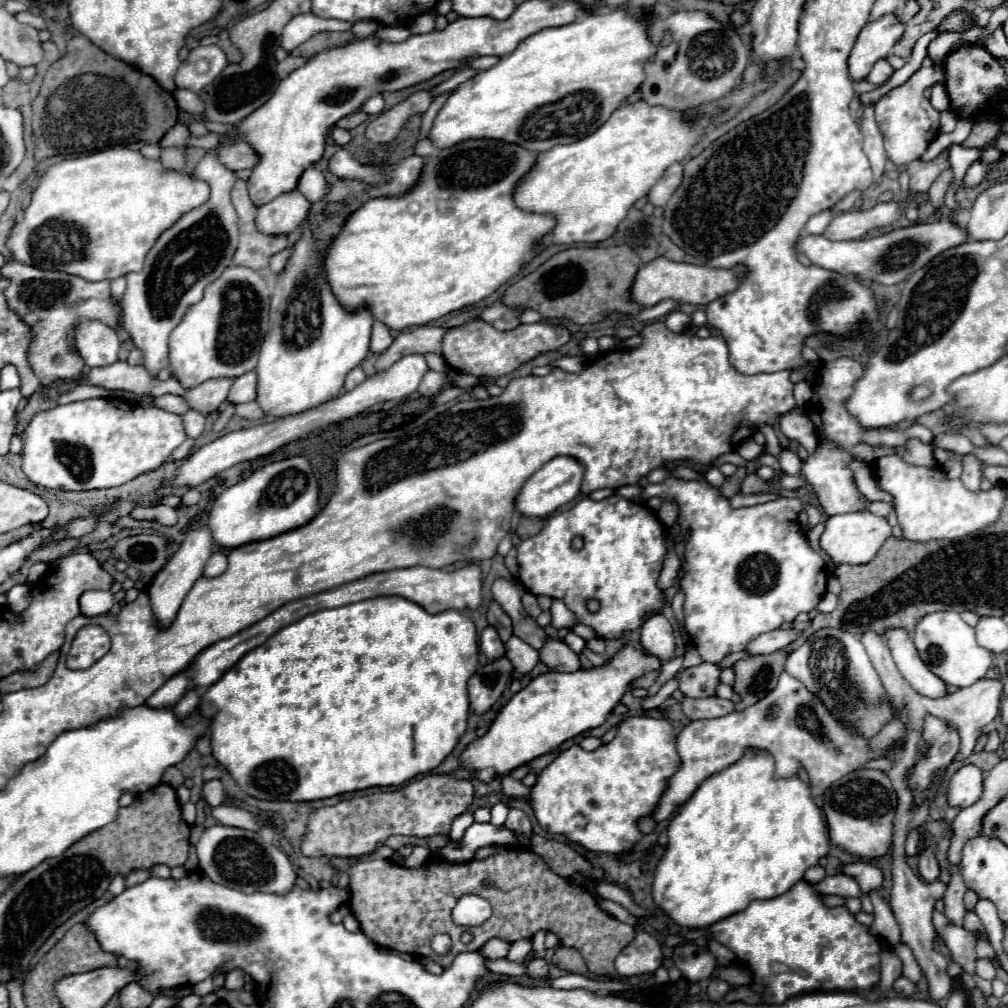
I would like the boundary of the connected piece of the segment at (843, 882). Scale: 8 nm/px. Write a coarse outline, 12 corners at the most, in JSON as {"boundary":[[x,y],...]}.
{"boundary":[[839,873],[813,885],[823,895],[861,899],[863,911],[873,905],[855,879]]}

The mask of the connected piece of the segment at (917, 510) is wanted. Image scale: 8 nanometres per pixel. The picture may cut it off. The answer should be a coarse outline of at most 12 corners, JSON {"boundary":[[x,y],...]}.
{"boundary":[[873,461],[909,541],[959,539],[999,517],[1003,487],[971,493],[943,469]]}

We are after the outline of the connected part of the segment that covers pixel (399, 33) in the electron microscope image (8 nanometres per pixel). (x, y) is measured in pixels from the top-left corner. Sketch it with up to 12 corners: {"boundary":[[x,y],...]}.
{"boundary":[[383,27],[375,35],[383,41],[405,41],[407,27]]}

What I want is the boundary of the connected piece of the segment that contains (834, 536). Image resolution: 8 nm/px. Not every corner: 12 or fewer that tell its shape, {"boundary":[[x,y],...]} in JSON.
{"boundary":[[869,511],[825,521],[821,549],[837,565],[869,563],[889,535]]}

